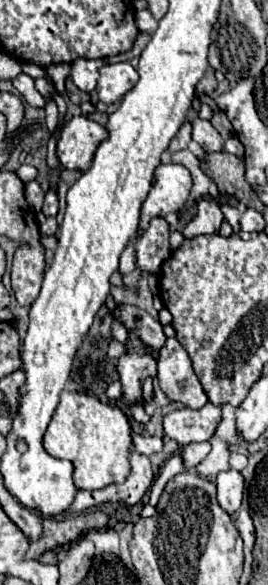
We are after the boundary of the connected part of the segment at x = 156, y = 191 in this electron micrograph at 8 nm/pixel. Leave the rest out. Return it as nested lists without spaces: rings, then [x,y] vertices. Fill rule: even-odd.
[[[176,163],[158,165],[154,169],[150,193],[148,193],[146,201],[142,203],[140,229],[136,235],[140,237],[148,229],[150,219],[164,217],[170,211],[182,209],[182,205],[188,199],[190,187],[192,187],[192,177],[190,177],[188,169],[184,169],[182,165],[176,165]]]

